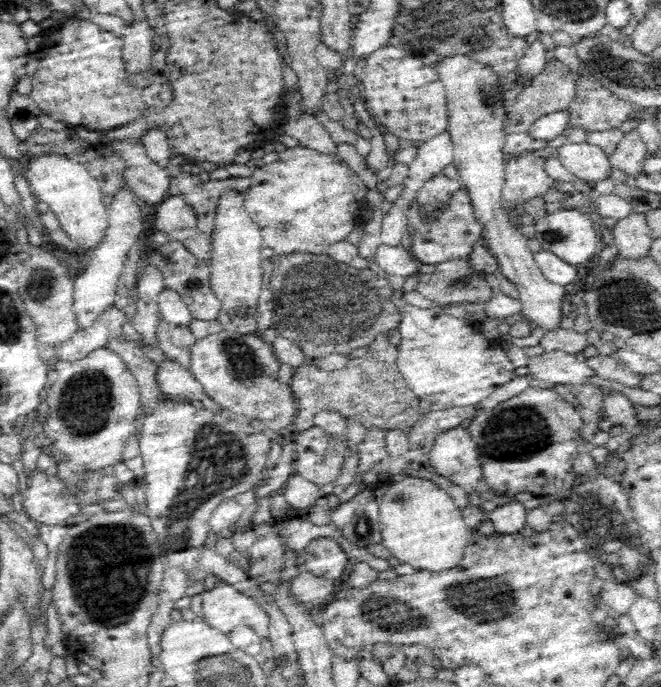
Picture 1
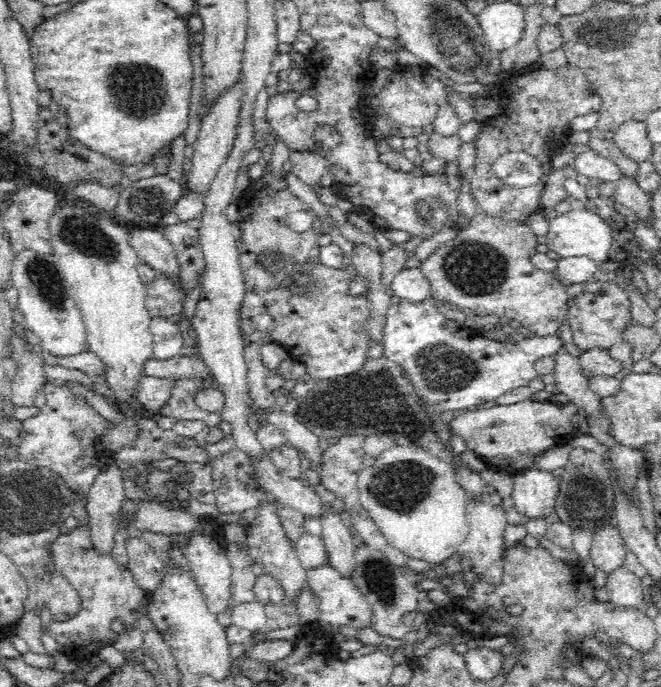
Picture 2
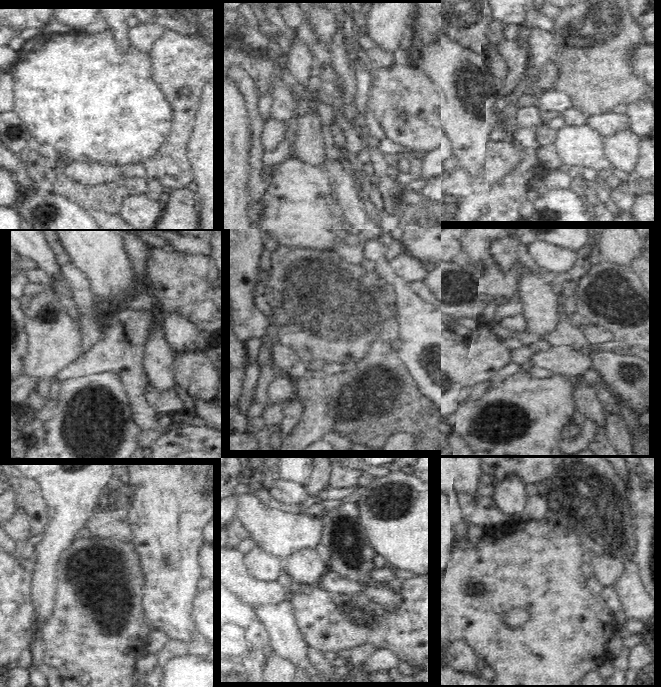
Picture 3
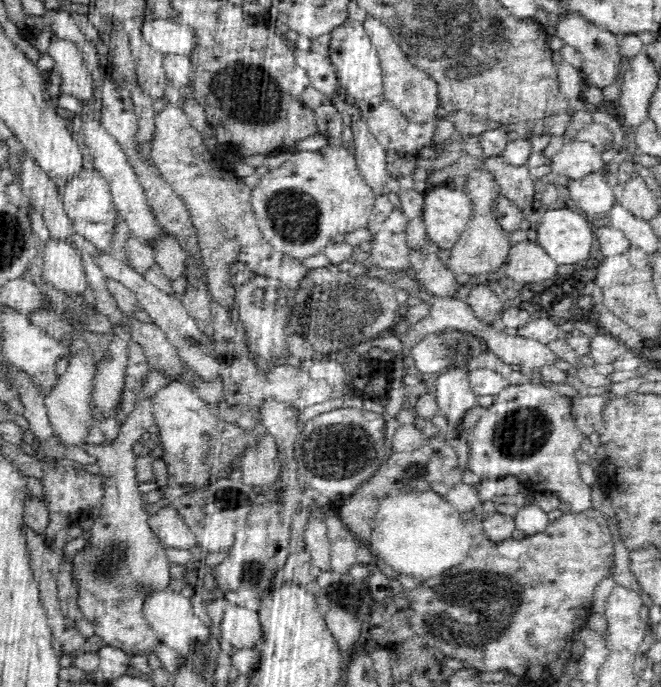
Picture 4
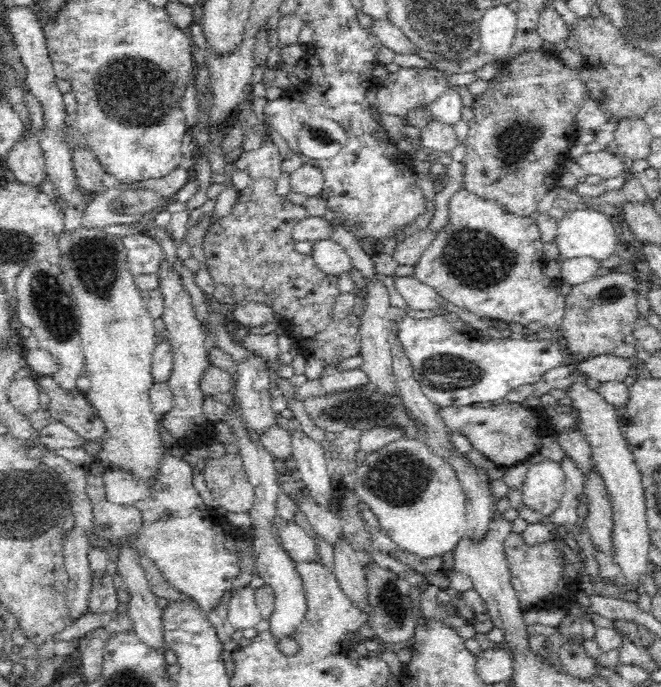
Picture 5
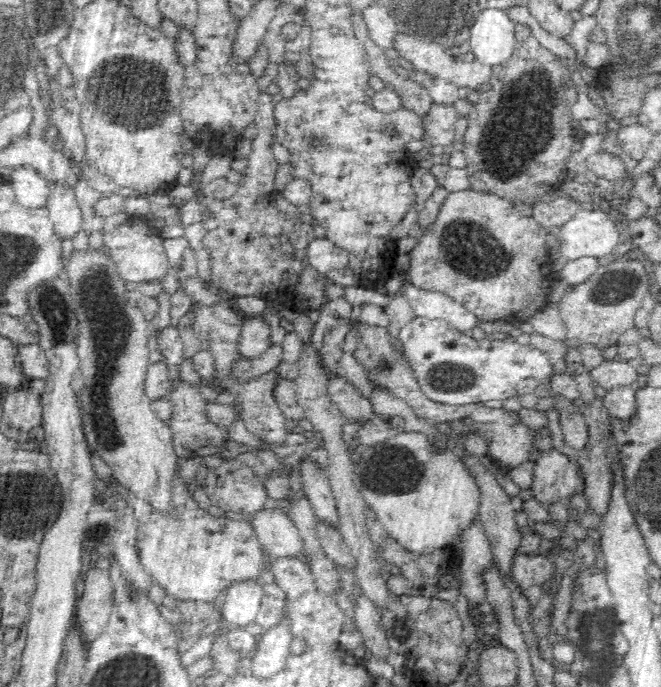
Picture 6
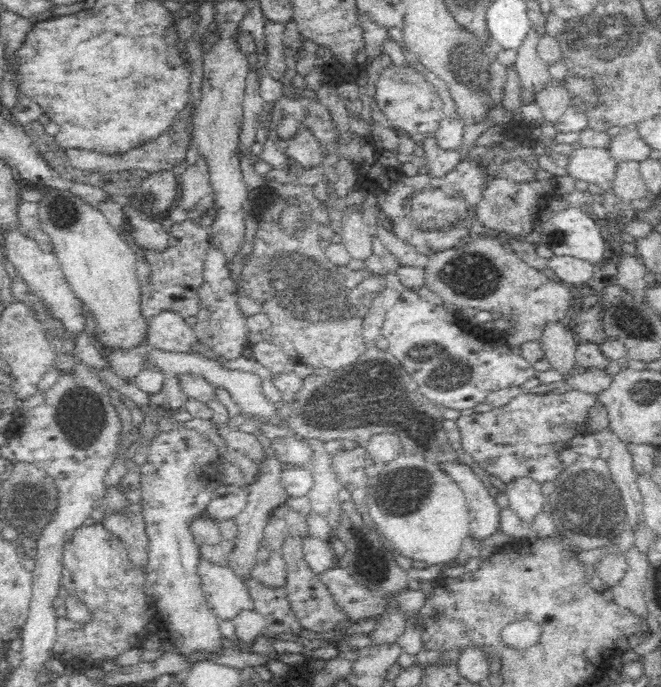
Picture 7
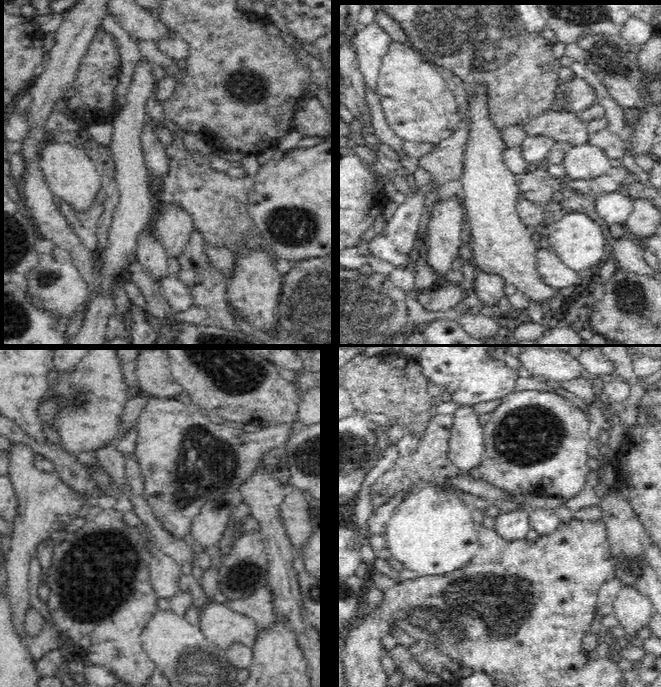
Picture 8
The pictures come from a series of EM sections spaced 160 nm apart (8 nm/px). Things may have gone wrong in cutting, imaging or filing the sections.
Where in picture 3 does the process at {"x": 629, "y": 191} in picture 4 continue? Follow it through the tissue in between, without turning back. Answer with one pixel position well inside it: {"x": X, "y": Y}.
{"x": 620, "y": 244}

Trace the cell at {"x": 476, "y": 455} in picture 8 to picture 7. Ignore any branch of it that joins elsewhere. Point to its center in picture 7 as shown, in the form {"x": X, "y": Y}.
{"x": 485, "y": 519}

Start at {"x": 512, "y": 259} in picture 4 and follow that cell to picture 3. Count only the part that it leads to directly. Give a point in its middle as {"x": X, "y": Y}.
{"x": 555, "y": 259}

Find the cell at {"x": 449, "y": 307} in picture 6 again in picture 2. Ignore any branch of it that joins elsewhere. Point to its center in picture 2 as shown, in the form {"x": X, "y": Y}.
{"x": 411, "y": 286}

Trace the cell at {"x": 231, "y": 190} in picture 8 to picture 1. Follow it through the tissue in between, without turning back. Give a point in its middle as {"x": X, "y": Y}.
{"x": 204, "y": 197}

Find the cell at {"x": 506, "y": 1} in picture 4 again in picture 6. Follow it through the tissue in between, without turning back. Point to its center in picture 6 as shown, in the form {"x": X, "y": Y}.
{"x": 492, "y": 40}

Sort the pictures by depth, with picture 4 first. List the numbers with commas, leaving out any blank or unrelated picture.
4, 8, 1, 3, 7, 2, 5, 6

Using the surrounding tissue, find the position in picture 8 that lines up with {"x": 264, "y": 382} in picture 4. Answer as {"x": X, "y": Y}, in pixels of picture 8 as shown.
{"x": 253, "y": 388}

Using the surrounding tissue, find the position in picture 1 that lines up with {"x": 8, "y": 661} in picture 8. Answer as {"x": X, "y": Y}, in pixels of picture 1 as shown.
{"x": 19, "y": 655}

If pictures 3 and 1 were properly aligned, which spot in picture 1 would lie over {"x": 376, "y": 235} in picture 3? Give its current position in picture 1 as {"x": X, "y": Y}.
{"x": 368, "y": 232}

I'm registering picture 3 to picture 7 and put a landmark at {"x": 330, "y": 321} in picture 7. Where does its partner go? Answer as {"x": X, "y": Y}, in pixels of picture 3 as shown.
{"x": 338, "y": 324}

